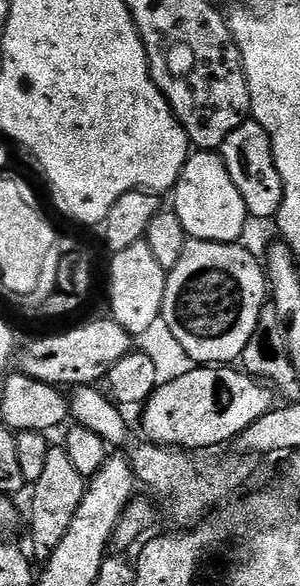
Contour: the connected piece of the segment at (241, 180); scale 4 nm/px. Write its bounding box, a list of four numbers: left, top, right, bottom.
[220,120,284,219]

